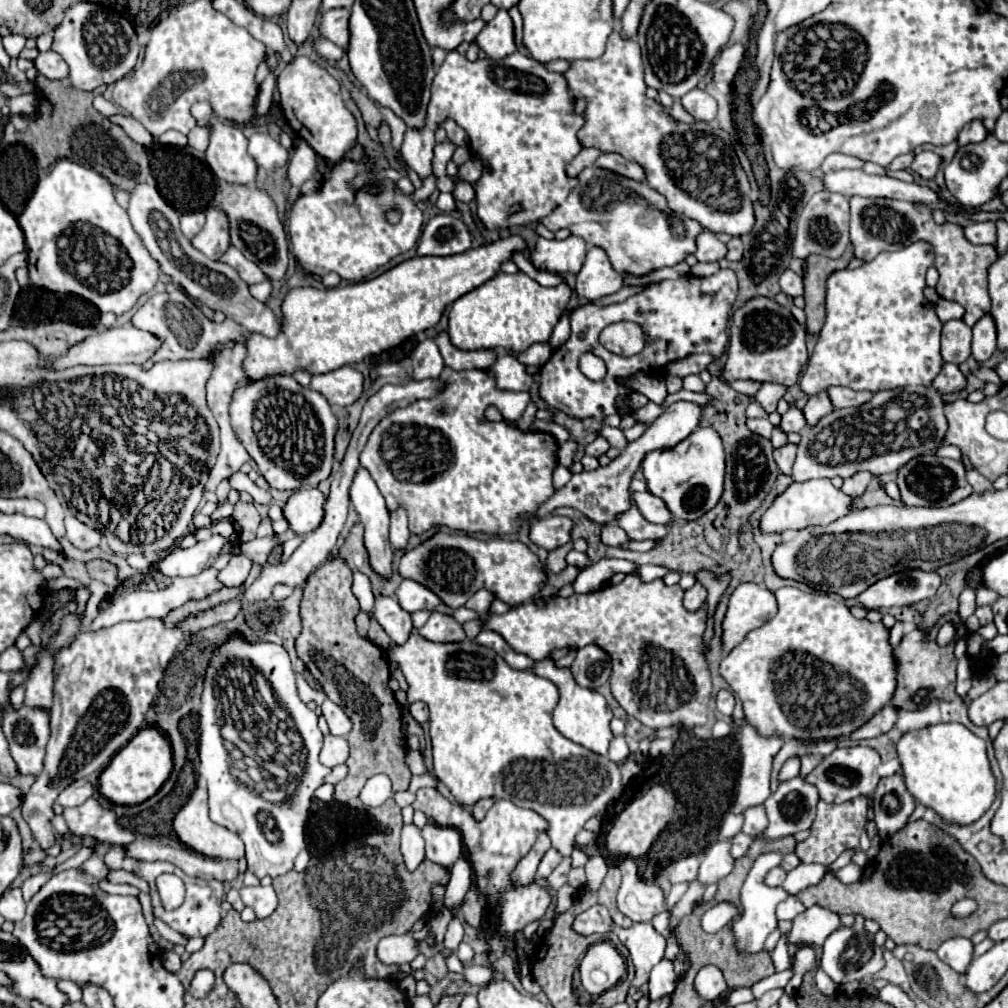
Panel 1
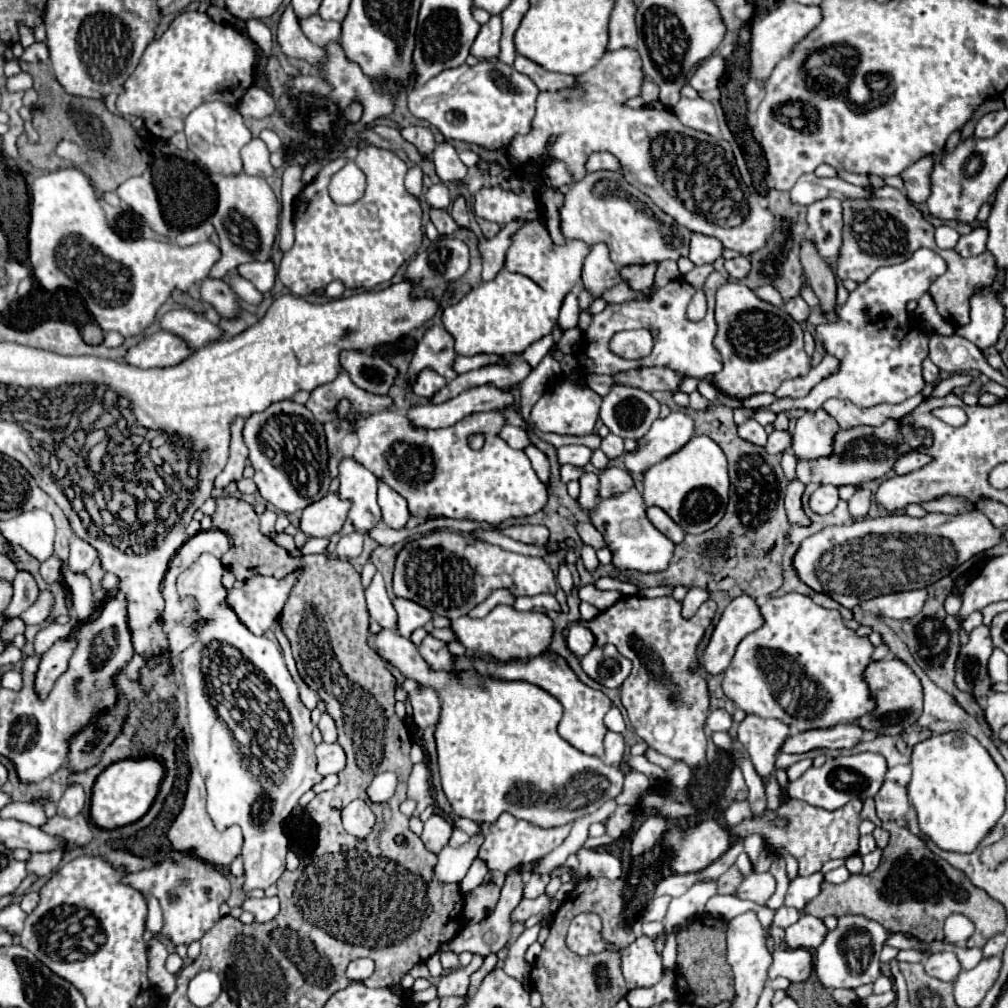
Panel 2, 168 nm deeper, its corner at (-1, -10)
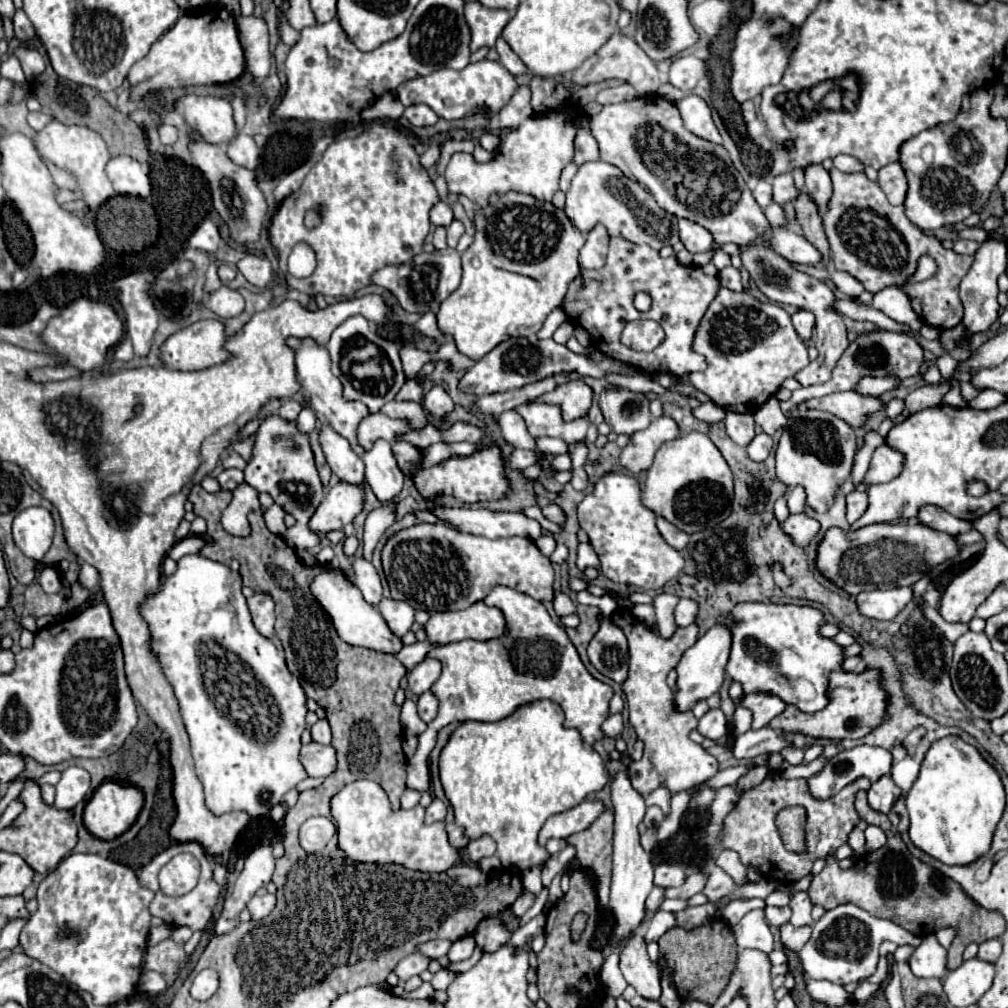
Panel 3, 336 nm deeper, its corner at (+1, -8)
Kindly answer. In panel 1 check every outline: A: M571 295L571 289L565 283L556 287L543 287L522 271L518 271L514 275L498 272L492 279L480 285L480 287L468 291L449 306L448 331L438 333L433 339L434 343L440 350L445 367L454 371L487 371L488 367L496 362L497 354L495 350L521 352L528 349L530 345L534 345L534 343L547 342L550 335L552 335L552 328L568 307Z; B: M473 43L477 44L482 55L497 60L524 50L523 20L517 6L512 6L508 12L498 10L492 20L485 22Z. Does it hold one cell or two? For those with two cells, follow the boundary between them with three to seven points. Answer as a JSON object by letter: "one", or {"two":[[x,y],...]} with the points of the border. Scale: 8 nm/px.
{"A":{"two":[[447,331],[449,340],[460,348],[467,350],[494,350]]},"B":{"two":[[507,12],[513,26],[513,41],[518,49]]}}

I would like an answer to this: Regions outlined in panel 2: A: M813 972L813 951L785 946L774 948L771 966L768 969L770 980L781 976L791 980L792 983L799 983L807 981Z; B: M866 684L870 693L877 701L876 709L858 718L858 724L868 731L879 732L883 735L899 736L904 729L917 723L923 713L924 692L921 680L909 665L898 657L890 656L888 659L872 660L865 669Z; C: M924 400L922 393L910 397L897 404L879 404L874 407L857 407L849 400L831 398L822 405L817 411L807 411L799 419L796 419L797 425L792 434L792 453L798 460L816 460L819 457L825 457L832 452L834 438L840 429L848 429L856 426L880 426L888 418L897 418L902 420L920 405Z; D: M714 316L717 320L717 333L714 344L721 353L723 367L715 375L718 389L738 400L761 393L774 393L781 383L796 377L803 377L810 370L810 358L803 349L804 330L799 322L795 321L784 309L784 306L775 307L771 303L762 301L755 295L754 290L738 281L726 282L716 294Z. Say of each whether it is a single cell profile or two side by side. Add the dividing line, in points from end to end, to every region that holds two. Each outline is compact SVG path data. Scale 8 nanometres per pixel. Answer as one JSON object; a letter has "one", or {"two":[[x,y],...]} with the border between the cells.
{"A":"one","B":"one","C":{"two":[[821,408],[832,418],[840,428]]},"D":"one"}

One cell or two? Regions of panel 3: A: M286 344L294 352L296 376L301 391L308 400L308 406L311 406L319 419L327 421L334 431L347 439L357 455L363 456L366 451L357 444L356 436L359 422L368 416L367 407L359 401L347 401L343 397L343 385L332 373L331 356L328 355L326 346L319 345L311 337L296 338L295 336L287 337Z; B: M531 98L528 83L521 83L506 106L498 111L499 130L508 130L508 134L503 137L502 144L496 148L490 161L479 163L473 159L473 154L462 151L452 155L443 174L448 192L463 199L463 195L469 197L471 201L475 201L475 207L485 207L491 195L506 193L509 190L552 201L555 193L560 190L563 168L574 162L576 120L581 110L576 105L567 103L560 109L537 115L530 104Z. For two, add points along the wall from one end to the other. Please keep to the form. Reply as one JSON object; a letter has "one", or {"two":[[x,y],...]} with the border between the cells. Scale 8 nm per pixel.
{"A":"one","B":"one"}

